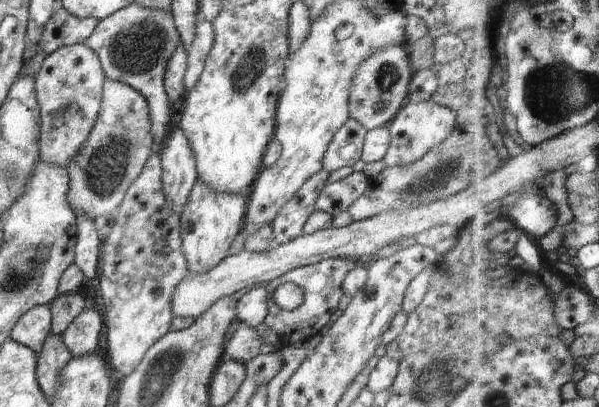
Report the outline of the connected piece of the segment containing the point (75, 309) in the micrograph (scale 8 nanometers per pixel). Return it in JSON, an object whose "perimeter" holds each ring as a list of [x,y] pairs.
{"perimeter":[[[77,291],[58,295],[49,306],[53,336],[62,336],[73,319],[86,309],[85,300]]]}

